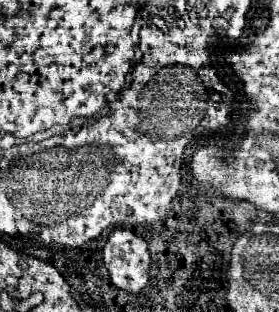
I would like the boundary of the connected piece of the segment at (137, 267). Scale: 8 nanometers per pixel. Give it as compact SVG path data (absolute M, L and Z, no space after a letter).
M114 229L104 247L104 263L112 283L129 293L142 292L150 279L148 245L130 229Z

